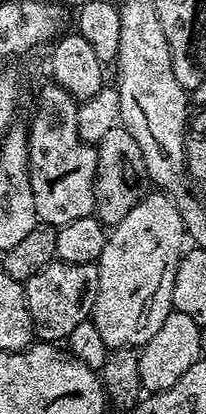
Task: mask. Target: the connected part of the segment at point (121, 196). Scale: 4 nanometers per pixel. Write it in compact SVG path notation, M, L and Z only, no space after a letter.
M117 125L101 137L97 145L97 169L95 170L95 210L96 219L104 228L110 229L125 221L126 215L132 211L133 205L142 201L149 191L149 180L145 169L145 157L141 157L141 145L133 141L133 137L122 125Z

